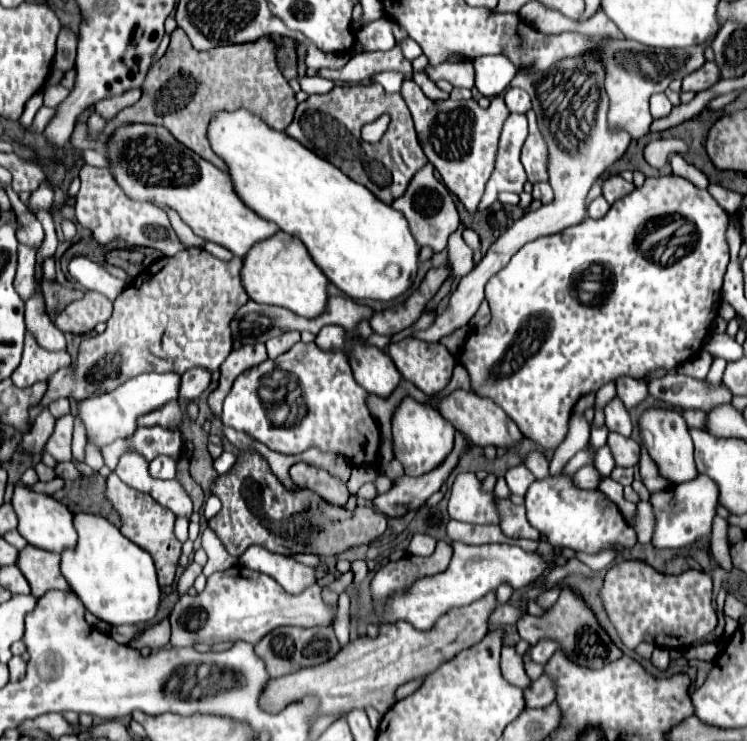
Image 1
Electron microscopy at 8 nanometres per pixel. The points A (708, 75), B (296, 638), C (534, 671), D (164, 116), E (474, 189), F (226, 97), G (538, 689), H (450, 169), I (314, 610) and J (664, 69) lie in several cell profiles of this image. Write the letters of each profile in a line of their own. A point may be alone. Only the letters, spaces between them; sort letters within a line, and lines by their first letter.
A
B
C
D F
E H
G
I
J

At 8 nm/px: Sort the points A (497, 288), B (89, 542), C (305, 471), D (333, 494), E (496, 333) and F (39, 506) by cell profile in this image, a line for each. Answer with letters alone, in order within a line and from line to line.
A E
B
C D
F

